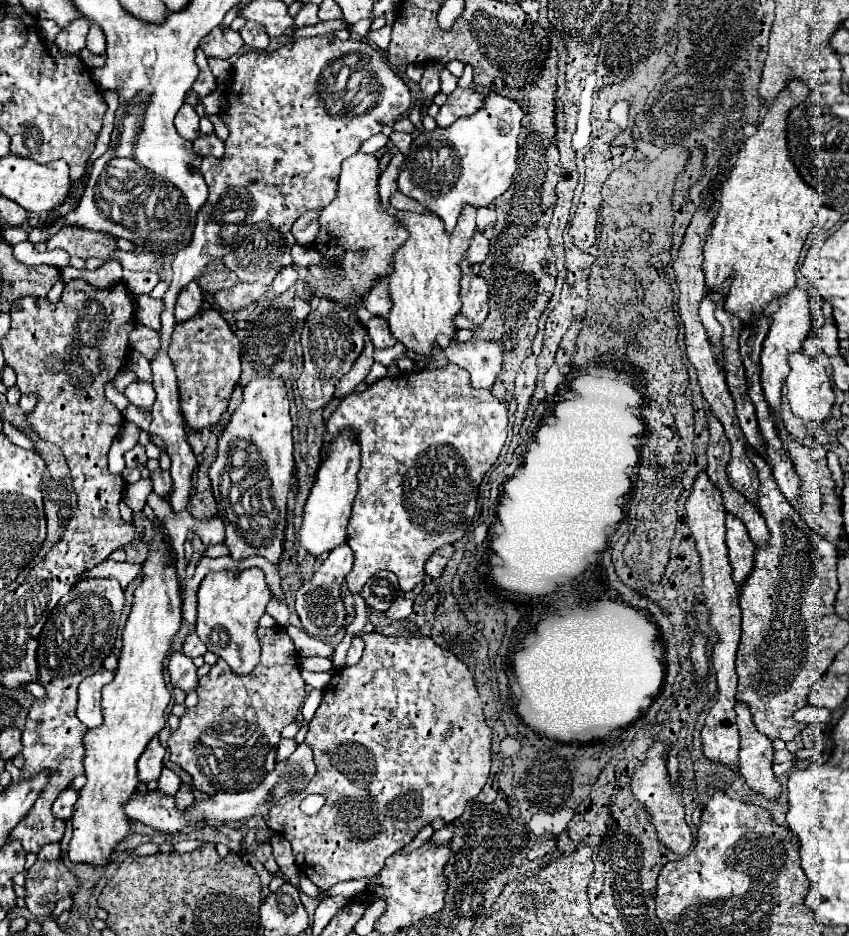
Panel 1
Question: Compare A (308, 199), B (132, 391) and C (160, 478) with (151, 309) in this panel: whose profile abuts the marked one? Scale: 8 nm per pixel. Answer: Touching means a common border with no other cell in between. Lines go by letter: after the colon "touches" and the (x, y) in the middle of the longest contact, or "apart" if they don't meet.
A: touches (160, 316)
B: apart
C: apart

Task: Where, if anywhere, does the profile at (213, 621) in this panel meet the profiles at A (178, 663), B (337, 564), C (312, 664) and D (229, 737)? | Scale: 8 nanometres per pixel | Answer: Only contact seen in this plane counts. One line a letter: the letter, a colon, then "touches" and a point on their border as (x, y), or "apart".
A: apart
B: apart
C: apart
D: touches (254, 667)

